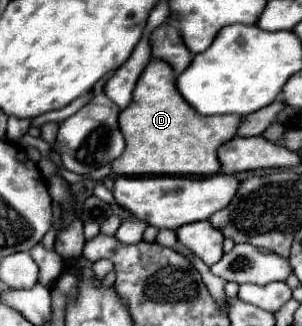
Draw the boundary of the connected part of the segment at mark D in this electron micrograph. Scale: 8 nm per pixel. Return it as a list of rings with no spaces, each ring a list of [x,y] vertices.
[[[152,58],[136,82],[132,102],[120,110],[118,126],[126,140],[120,158],[112,162],[118,176],[212,176],[220,172],[216,150],[234,138],[240,116],[200,116],[178,94],[174,72]]]

